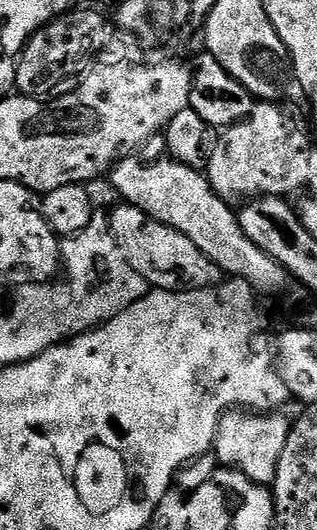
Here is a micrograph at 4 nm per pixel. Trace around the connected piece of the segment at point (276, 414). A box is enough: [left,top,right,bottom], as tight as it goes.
[213,411,292,486]

